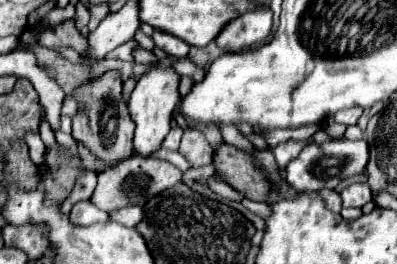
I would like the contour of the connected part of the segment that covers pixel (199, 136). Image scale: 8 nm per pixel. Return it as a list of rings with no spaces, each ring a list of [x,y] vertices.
[[[188,127],[184,131],[184,137],[182,137],[182,143],[180,143],[180,149],[178,149],[188,161],[192,167],[202,167],[202,165],[210,165],[212,163],[212,145],[206,141],[204,133],[196,127]]]

